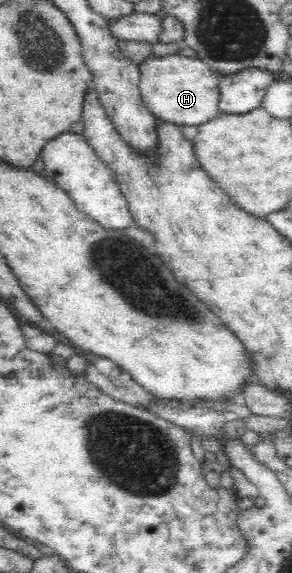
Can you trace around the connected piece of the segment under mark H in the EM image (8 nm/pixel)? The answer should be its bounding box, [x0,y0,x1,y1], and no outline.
[138,54,220,127]

